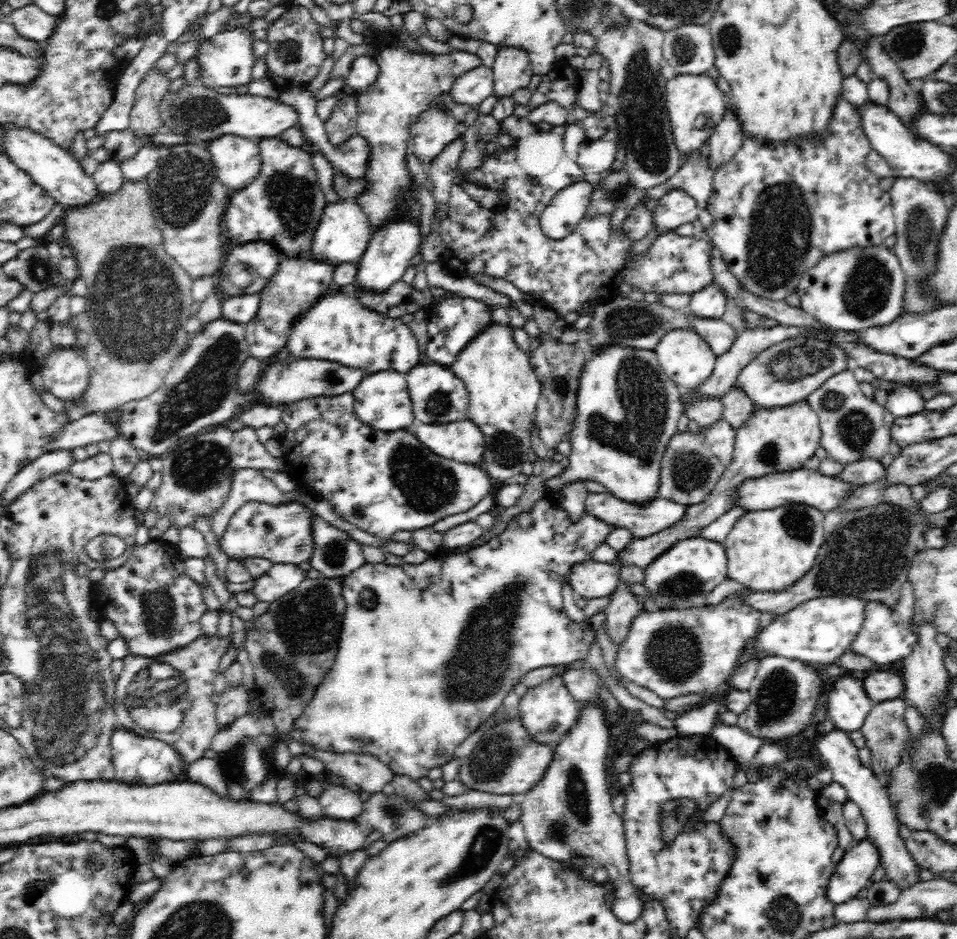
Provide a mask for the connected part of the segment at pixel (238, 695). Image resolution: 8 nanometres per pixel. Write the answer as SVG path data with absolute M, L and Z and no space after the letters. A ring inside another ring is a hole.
M238 685L237 687L226 687L223 693L215 698L218 730L232 724L237 718L248 712L249 694L250 691L244 685Z

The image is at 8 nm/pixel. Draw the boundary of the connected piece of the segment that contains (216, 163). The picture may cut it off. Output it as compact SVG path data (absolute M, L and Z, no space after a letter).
M220 134L203 144L209 153L214 174L232 191L248 186L260 172L257 140Z

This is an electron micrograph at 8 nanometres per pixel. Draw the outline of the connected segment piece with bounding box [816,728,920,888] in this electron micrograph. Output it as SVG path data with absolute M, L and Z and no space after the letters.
M834 728L827 734L818 735L816 752L823 760L823 766L832 770L833 781L842 785L849 800L858 804L867 822L867 836L875 840L881 854L881 866L886 870L885 876L891 878L898 886L907 888L920 882L918 869L920 866L906 849L904 841L898 835L898 820L888 790L882 787L874 772L862 764L859 759L859 748L852 744L846 732Z

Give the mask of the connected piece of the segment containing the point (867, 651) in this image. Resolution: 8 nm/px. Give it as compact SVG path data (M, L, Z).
M870 602L864 629L852 642L851 650L878 664L891 664L912 654L917 636L902 624L898 613L889 606Z

